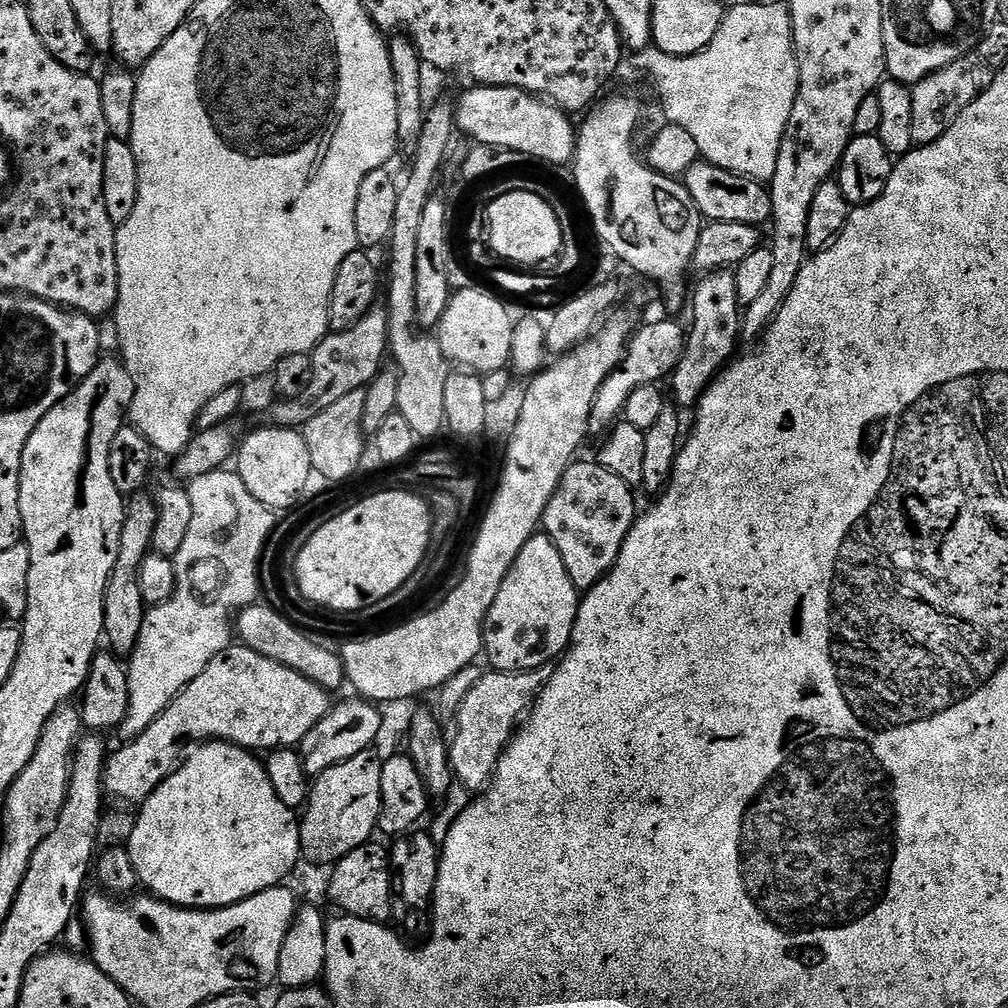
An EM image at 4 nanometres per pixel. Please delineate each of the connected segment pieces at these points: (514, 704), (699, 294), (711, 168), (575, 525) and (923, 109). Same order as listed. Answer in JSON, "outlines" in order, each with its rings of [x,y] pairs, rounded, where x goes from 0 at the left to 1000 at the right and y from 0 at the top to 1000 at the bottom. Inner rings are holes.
{"outlines":[[[[484,665],[462,688],[450,710],[452,727],[447,727],[444,752],[448,755],[451,773],[464,782],[479,783],[488,773],[496,749],[504,741],[517,717],[518,711],[527,703],[535,686],[543,679],[545,668],[493,667]]],[[[698,276],[698,279],[695,280],[694,283],[690,286],[690,291],[686,291],[685,294],[685,302],[687,298],[687,325],[685,321],[685,328],[681,333],[681,340],[679,343],[679,350],[677,351],[677,355],[673,359],[673,363],[669,368],[665,370],[665,377],[667,377],[667,393],[672,397],[675,401],[684,401],[684,403],[689,402],[691,398],[693,398],[695,390],[698,389],[699,385],[706,379],[707,375],[711,372],[712,367],[717,366],[719,362],[723,360],[727,356],[728,350],[731,348],[730,345],[730,337],[734,335],[734,330],[736,327],[736,312],[734,309],[734,299],[732,298],[729,289],[724,285],[723,279],[722,282],[718,278],[710,278],[706,279],[706,276]]],[[[691,161],[680,169],[677,182],[699,219],[707,222],[732,220],[755,224],[754,222],[761,223],[766,217],[762,187],[757,182],[743,179],[741,175],[733,175],[701,161]]],[[[574,456],[564,459],[549,486],[540,506],[538,528],[550,538],[554,550],[558,550],[558,562],[562,562],[562,569],[565,569],[572,584],[582,585],[592,575],[599,574],[600,567],[607,563],[607,557],[615,549],[615,540],[619,532],[631,516],[633,503],[631,504],[631,496],[627,493],[628,485],[621,478],[617,478],[613,470],[605,470],[605,466],[601,466],[593,458],[587,457],[586,460],[583,456]]],[[[961,54],[904,84],[907,101],[907,110],[903,112],[903,122],[907,125],[906,144],[925,143],[931,137],[939,135],[947,124],[950,113],[954,113],[962,101],[969,99],[984,84],[985,74],[985,68],[980,67],[971,55]]]]}

